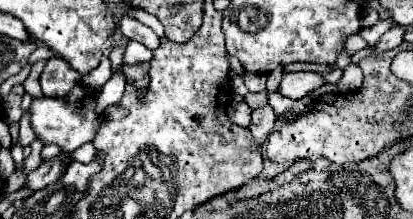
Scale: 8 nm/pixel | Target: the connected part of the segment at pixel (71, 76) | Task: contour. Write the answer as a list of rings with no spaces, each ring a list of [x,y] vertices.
[[[54,58],[46,62],[40,84],[46,96],[64,96],[78,80],[80,76],[70,66],[66,66],[62,58]]]

